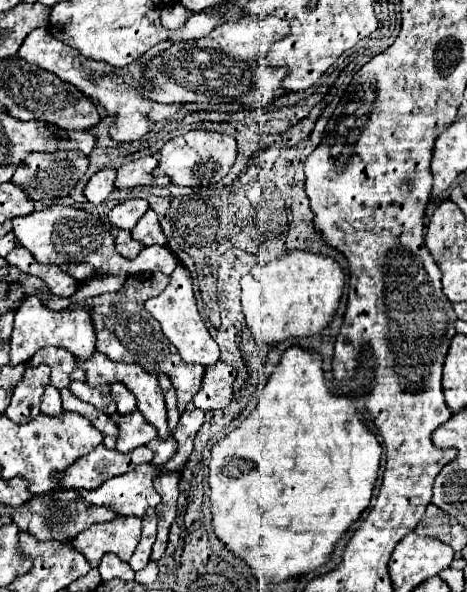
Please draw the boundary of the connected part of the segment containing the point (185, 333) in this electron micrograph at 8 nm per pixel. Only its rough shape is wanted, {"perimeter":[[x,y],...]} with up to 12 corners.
{"perimeter":[[179,263],[147,311],[185,363],[213,365],[219,347]]}

